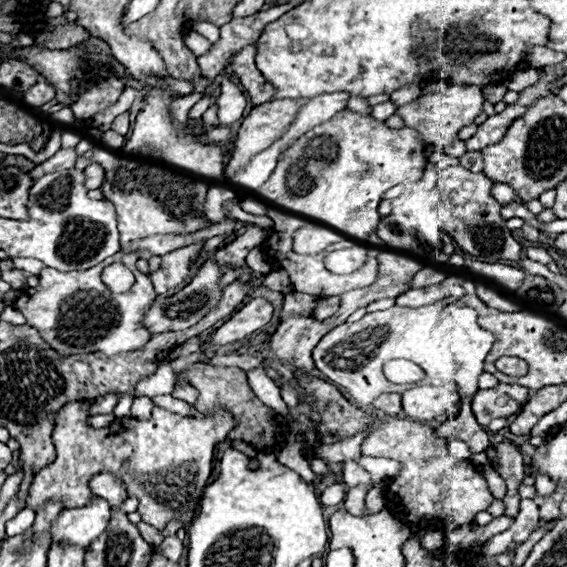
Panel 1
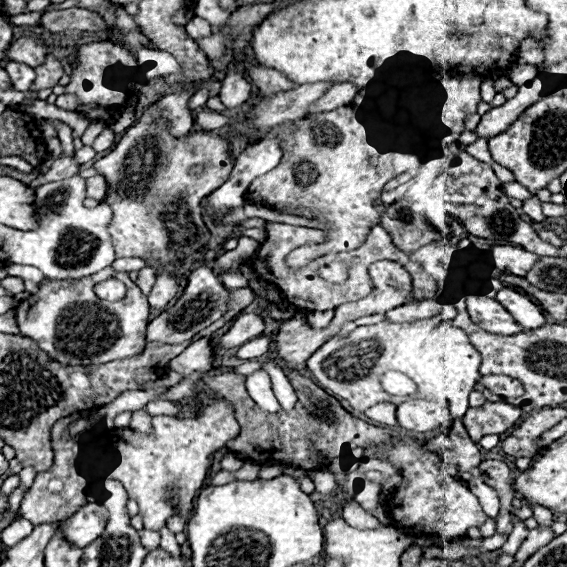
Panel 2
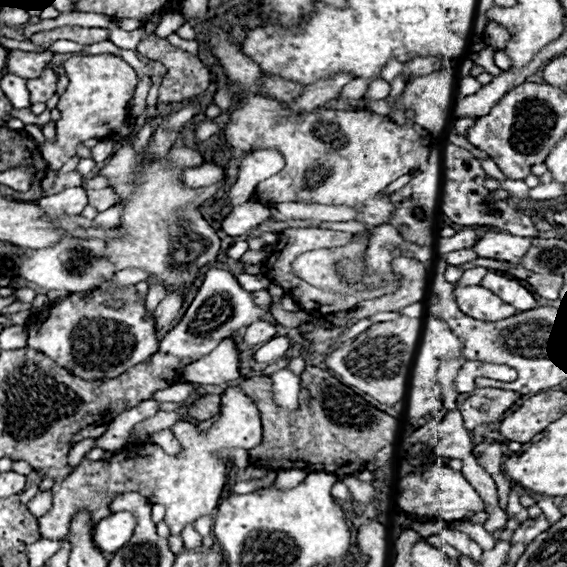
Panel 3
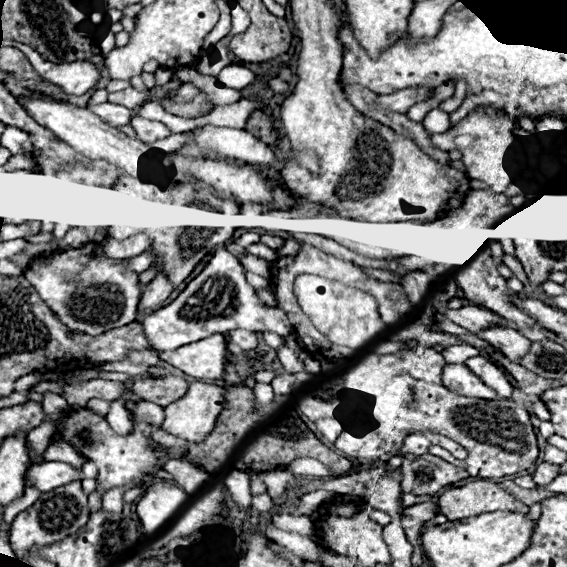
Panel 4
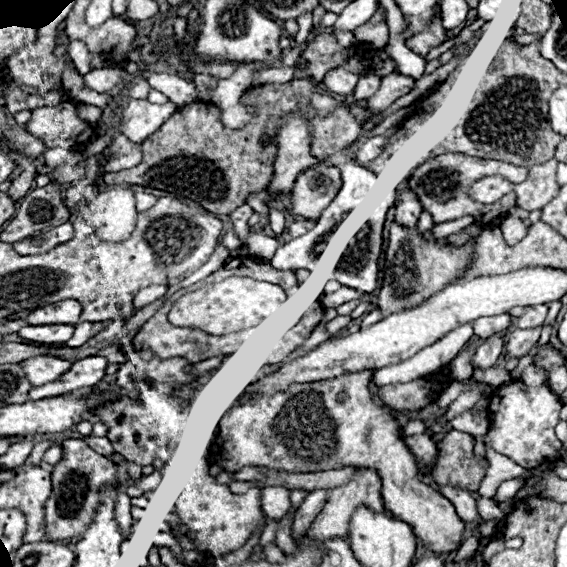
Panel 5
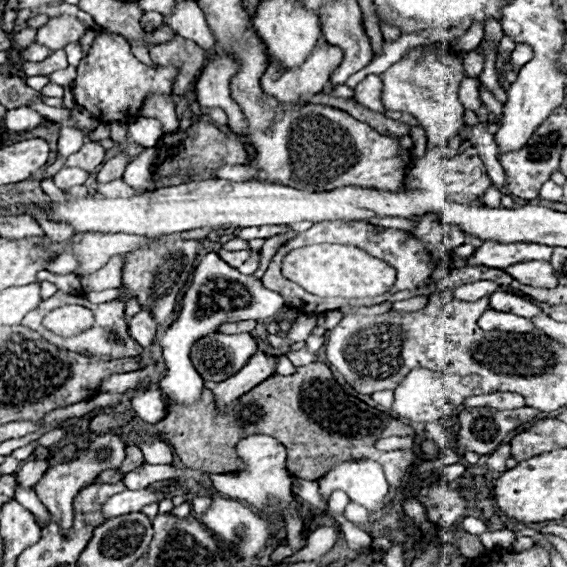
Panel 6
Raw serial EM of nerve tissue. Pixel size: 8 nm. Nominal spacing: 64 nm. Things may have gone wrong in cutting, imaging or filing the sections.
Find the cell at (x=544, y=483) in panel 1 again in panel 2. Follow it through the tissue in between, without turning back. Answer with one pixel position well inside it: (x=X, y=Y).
(x=544, y=515)

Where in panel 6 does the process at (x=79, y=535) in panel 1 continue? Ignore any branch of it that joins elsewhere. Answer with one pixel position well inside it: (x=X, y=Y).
(x=129, y=501)

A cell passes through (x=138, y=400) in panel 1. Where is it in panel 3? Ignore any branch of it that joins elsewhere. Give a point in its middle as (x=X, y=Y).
(x=166, y=440)

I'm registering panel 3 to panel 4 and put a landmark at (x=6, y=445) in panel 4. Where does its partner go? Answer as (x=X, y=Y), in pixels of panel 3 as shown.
(x=74, y=511)

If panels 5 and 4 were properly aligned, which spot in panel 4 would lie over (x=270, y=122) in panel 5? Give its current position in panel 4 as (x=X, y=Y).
(x=207, y=438)

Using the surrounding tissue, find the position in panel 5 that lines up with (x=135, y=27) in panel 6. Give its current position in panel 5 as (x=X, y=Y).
(x=515, y=481)

